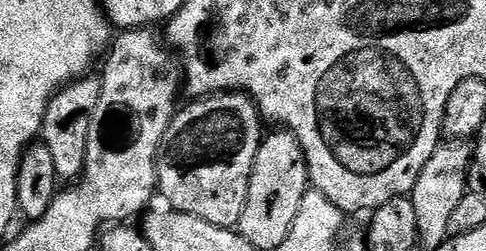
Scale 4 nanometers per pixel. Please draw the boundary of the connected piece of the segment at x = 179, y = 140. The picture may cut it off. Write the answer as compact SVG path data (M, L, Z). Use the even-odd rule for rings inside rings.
M226 90L222 94L210 94L207 98L189 101L189 106L177 109L164 137L162 152L156 156L158 194L172 205L173 211L188 213L200 220L209 221L213 228L239 227L242 208L246 208L246 192L250 188L250 176L262 141L260 122L262 115L255 102L239 90Z

